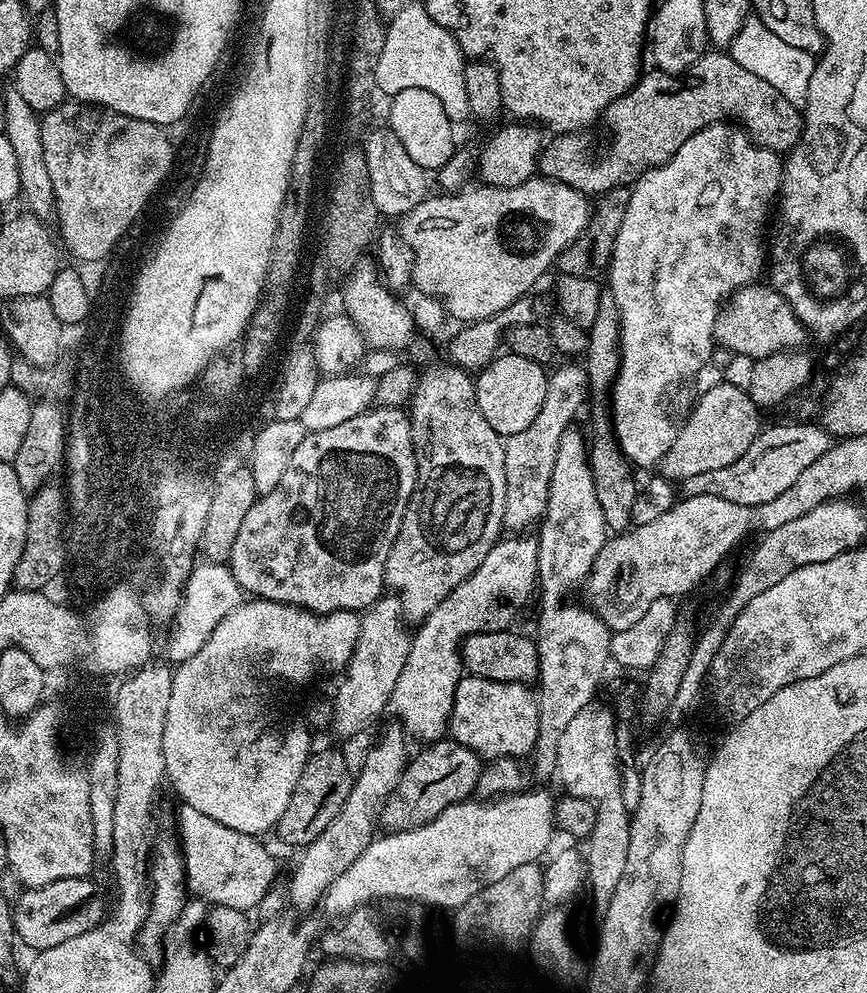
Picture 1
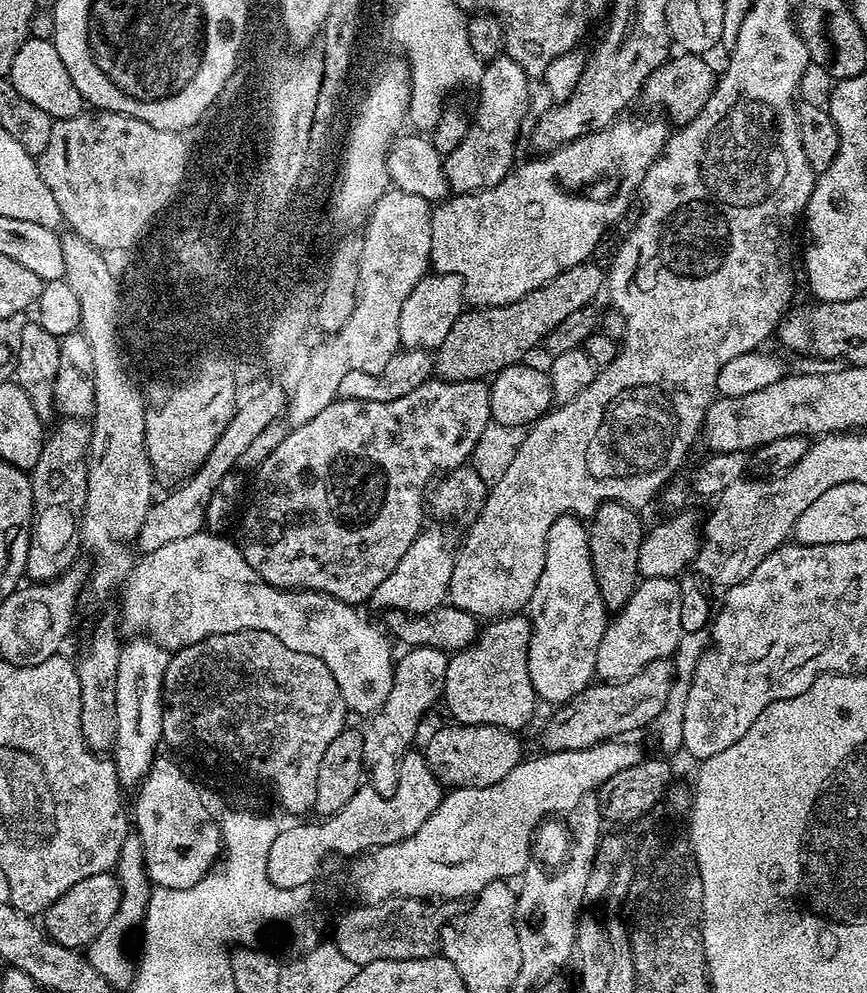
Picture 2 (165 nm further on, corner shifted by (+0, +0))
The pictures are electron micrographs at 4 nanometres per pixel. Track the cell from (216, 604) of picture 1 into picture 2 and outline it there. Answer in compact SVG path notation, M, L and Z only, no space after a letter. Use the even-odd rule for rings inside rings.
M202 530L198 534L190 534L190 538L178 538L158 550L143 553L133 563L130 574L118 592L119 627L125 633L132 632L128 634L143 634L155 644L169 650L202 642L208 636L242 630L266 630L266 634L274 634L274 638L290 646L290 650L298 650L302 654L310 654L326 662L330 674L334 674L334 682L338 682L338 690L349 713L379 712L390 694L392 685L393 641L379 627L376 629L366 617L359 616L356 613L359 611L353 605L338 598L321 592L275 588L253 570L250 562L246 562L246 558L240 553L239 547L233 541L231 544L226 537L224 534Z

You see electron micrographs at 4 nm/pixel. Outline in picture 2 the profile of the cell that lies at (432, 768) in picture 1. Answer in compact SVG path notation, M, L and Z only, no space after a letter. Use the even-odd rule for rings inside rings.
M448 722L445 728L438 729L429 738L428 745L422 748L422 755L434 778L438 778L445 789L485 788L494 786L494 782L502 782L502 778L525 759L526 752L516 736L519 735L515 731L498 726Z

